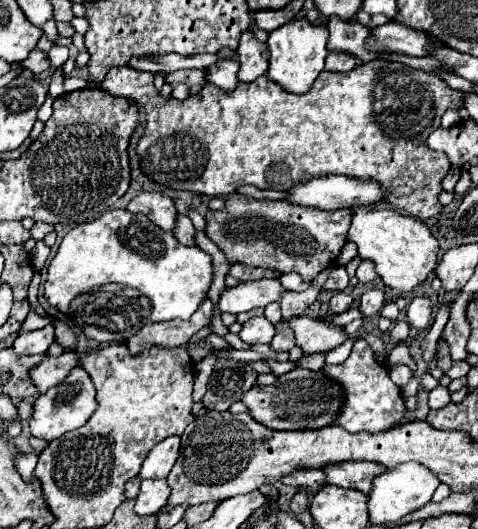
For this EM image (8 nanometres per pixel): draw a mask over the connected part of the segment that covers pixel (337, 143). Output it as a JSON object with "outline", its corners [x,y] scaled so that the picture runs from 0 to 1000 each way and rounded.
{"outline":[[[787,112],[741,127],[732,138],[674,134],[653,168],[632,180],[603,176],[548,142],[531,157],[502,157],[485,176],[452,161],[427,161],[414,180],[397,180],[385,191],[364,183],[343,187],[322,164],[318,138],[276,127],[230,130],[209,164],[238,183],[276,183],[301,202],[305,236],[285,289],[301,331],[331,350],[460,372],[490,365],[502,350],[603,361],[623,350],[623,335],[632,331],[732,331],[787,338],[812,361],[812,384],[862,410],[895,414],[925,395],[916,365],[925,361],[921,342],[937,327],[941,304],[937,297],[921,297],[921,285],[891,278],[891,259],[921,240],[929,210],[954,206],[954,191],[958,202],[967,198],[967,172],[950,172],[925,149],[849,127],[845,119]]]}

